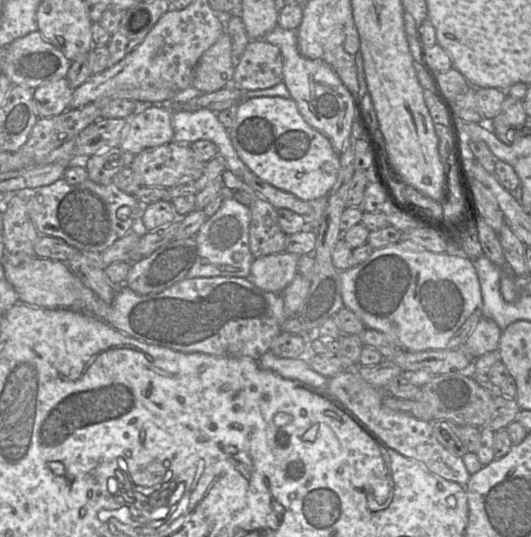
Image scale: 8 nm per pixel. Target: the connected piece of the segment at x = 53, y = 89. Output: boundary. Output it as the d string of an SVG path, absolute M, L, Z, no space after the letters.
M66 77L36 87L33 96L39 117L50 117L63 113L69 108L74 89Z

